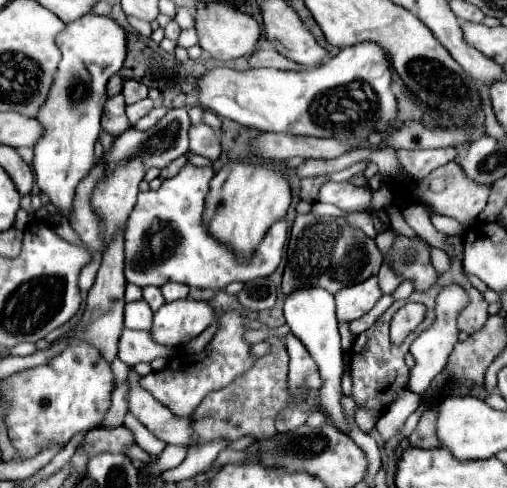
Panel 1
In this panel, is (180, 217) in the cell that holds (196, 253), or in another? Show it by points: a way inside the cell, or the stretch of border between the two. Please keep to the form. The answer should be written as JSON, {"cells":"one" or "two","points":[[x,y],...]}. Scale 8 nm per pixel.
{"cells":"one","points":[[190,246]]}

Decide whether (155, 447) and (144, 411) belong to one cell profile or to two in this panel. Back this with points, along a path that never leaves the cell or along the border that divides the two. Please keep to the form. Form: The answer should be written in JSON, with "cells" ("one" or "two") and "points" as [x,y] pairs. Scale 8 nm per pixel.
{"cells":"two","points":[[129,411],[141,422],[141,425],[145,426],[147,431],[152,432],[156,438],[159,438],[167,445]]}

